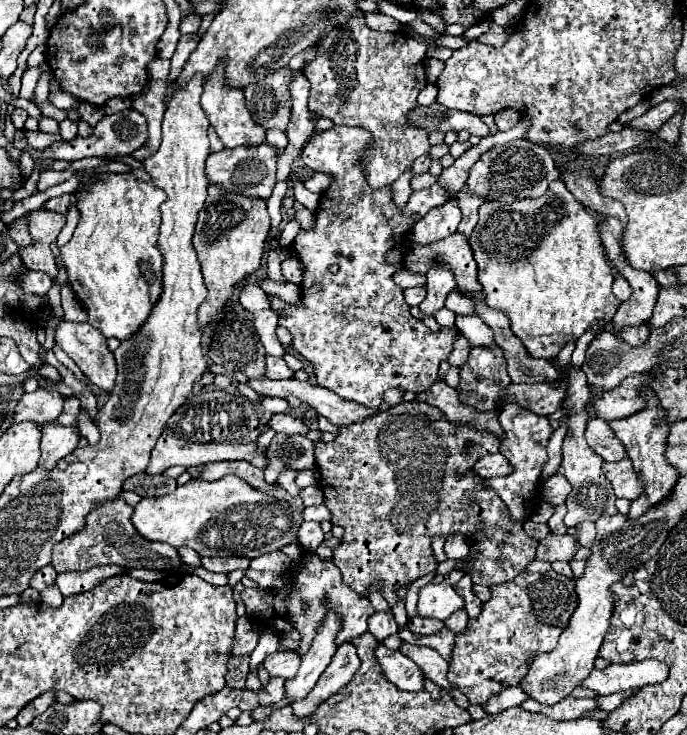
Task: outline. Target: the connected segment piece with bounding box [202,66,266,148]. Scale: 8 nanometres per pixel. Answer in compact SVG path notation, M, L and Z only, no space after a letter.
M218 66L216 72L206 80L204 92L202 92L202 108L206 112L206 118L210 126L216 130L220 140L224 142L224 148L236 148L236 146L260 146L266 138L266 130L258 126L250 112L244 106L244 94L242 90L228 88L224 84L224 68Z

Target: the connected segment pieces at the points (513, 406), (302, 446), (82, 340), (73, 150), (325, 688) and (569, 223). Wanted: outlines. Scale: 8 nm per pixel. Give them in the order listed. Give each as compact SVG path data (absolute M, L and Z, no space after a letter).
M506 402L500 408L498 422L504 432L500 452L504 456L508 456L508 462L512 464L512 472L508 476L500 476L500 478L486 478L486 480L482 480L482 484L496 490L509 508L513 521L525 522L537 506L534 500L539 489L542 466L548 460L546 446L548 446L550 436L554 434L554 428L550 426L550 420L546 416L536 416L534 412L528 412L526 408L520 408L520 404L516 404L516 402Z
M276 434L266 450L266 482L276 482L282 470L304 470L314 466L314 442L306 436Z
M62 318L62 320L58 320L56 330L54 330L54 342L78 364L78 368L88 376L88 380L94 386L98 386L100 390L112 392L112 388L116 386L118 370L116 370L114 356L106 346L106 338L100 330L92 328L88 322L70 322L70 320Z
M128 108L124 112L118 112L118 114L112 114L112 116L104 116L94 126L92 136L88 136L88 138L78 136L76 140L70 140L70 142L66 142L66 140L54 142L48 148L44 148L40 152L40 156L44 160L80 160L80 158L88 158L88 156L128 156L136 148L144 146L146 138L148 138L146 118L140 112L136 112L134 108Z
M344 642L336 650L336 656L328 664L320 680L316 682L316 688L312 688L312 692L304 700L298 700L292 704L294 714L300 718L310 716L322 700L326 700L328 696L332 696L332 692L338 692L348 684L348 680L352 678L358 666L360 666L360 660L356 656L356 646L352 642Z
M562 180L552 182L548 192L536 200L514 200L512 204L484 202L480 206L480 220L468 242L478 264L482 300L490 308L502 310L508 316L514 336L520 338L528 354L534 358L554 360L568 342L578 340L596 320L602 322L598 334L604 332L608 320L620 306L620 300L612 294L614 276L604 258L596 220L596 212L576 202Z

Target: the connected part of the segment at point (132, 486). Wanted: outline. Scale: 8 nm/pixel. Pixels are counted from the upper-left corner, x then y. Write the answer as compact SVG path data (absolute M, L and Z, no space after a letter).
M140 472L124 482L124 490L136 492L142 498L154 498L154 496L164 496L170 494L176 488L174 478L166 476L148 476L146 472Z

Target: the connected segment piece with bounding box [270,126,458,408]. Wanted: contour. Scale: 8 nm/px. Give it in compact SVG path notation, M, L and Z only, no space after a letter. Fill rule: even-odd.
M334 126L334 128L330 128L330 130L322 130L322 132L314 130L314 132L312 132L308 144L306 144L304 150L302 150L302 160L304 160L304 164L306 164L308 168L312 168L314 172L318 172L318 170L320 170L320 172L330 172L336 180L334 180L334 182L330 184L330 188L320 196L320 206L318 206L318 210L316 210L316 226L314 226L310 232L300 230L298 236L294 238L294 242L292 242L292 248L300 254L300 260L302 260L302 264L304 264L302 306L292 308L292 306L288 306L286 302L282 302L280 298L272 298L270 302L272 302L272 308L274 308L274 310L278 312L278 316L280 316L280 322L278 322L278 324L284 326L284 328L288 328L290 334L292 334L292 348L294 348L302 358L306 358L306 360L314 366L314 372L316 372L316 378L318 378L318 384L320 384L320 386L332 390L334 394L338 394L338 396L344 398L344 400L354 400L354 402L364 404L364 406L368 406L368 408L378 408L378 406L382 404L382 394L384 394L388 388L402 388L402 390L410 390L410 392L428 390L430 384L436 380L440 362L446 360L448 354L452 352L452 342L454 342L454 338L456 338L458 332L456 332L456 328L442 328L442 330L436 334L436 332L432 332L428 326L424 326L420 320L416 320L416 318L410 314L410 306L408 306L406 300L404 300L402 288L398 288L398 286L392 282L392 274L398 270L398 266L390 266L390 264L384 260L386 252L390 252L390 250L396 248L396 246L402 248L402 252L406 252L406 246L402 246L402 244L406 242L408 232L410 232L410 228L412 228L412 216L422 218L430 208L444 204L444 200L448 200L448 194L446 194L438 184L434 184L434 186L428 188L428 190L412 192L408 204L406 204L404 208L396 208L396 206L392 204L392 200L390 200L390 186L380 188L380 190L372 190L372 188L366 184L366 178L364 178L364 174L362 174L362 170L360 170L360 166L358 166L358 160L362 158L362 150L370 144L370 140L372 140L372 134L370 134L370 132L364 132L364 128L350 128L350 126ZM332 264L338 264L338 272L336 272L336 274L332 274L332 272L328 270Z

